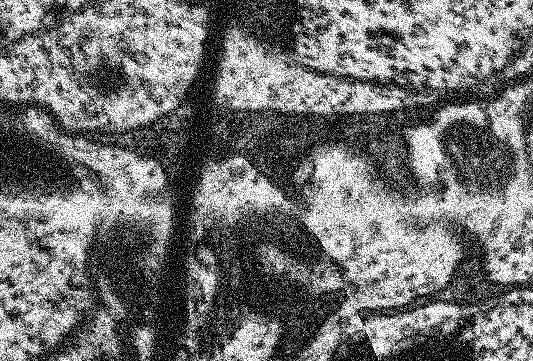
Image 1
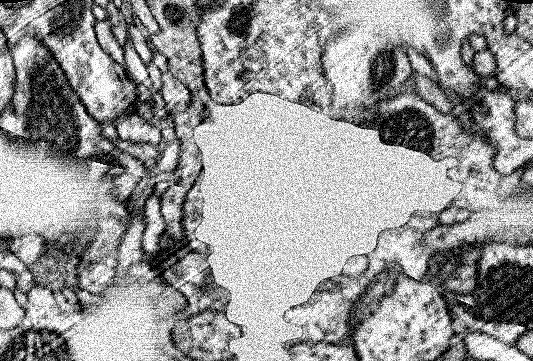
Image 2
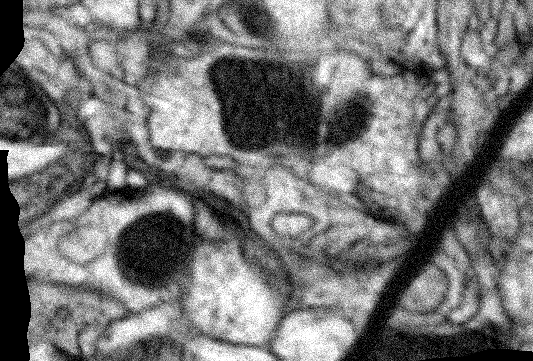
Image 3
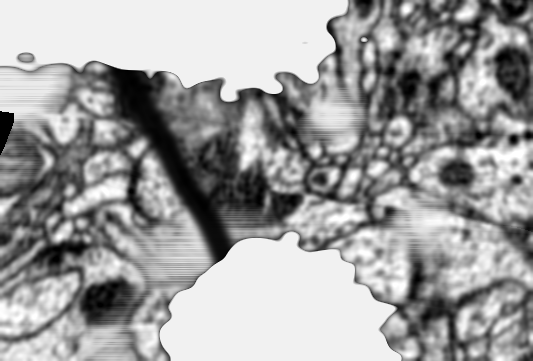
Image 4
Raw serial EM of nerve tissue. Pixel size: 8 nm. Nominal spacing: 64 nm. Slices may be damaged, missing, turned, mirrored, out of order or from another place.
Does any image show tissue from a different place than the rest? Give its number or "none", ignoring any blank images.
1

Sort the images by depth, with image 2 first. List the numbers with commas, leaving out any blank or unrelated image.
2, 3, 4

